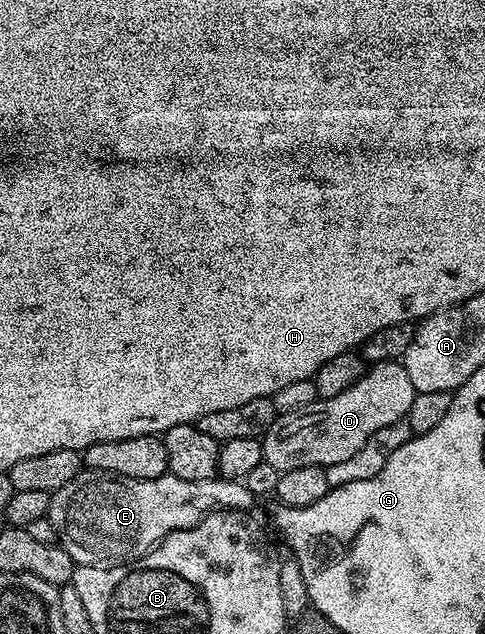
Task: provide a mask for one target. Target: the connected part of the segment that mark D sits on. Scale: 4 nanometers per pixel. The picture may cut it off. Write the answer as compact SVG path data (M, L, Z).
M402 361L377 362L368 365L363 374L345 392L337 396L319 398L297 412L276 417L269 432L263 435L263 461L273 464L280 472L310 466L328 467L362 448L365 440L380 428L406 419L416 396L413 380L405 372Z

